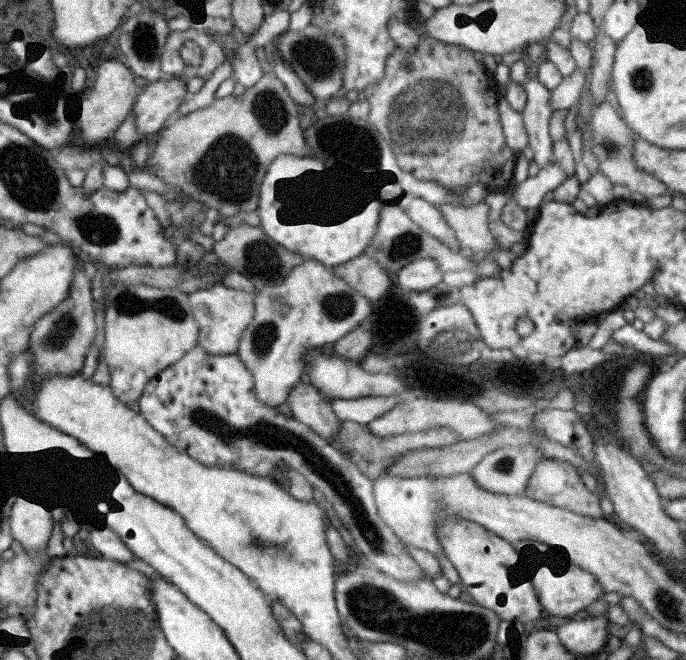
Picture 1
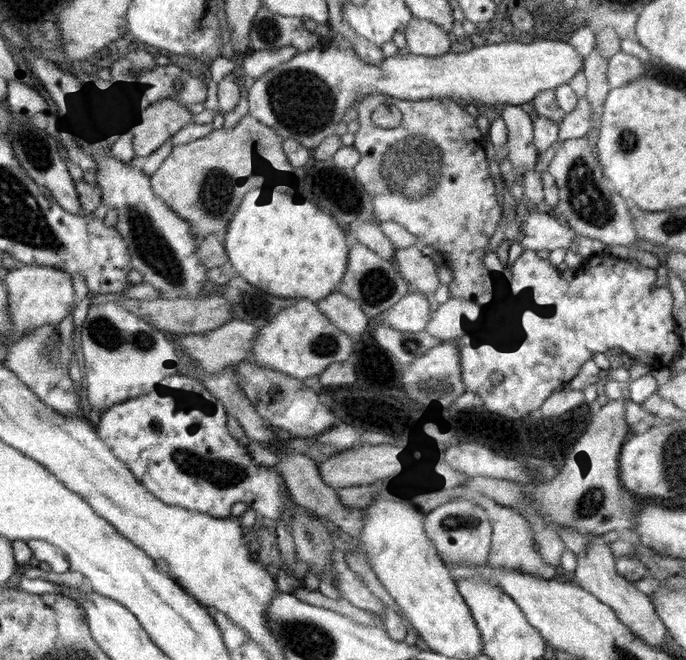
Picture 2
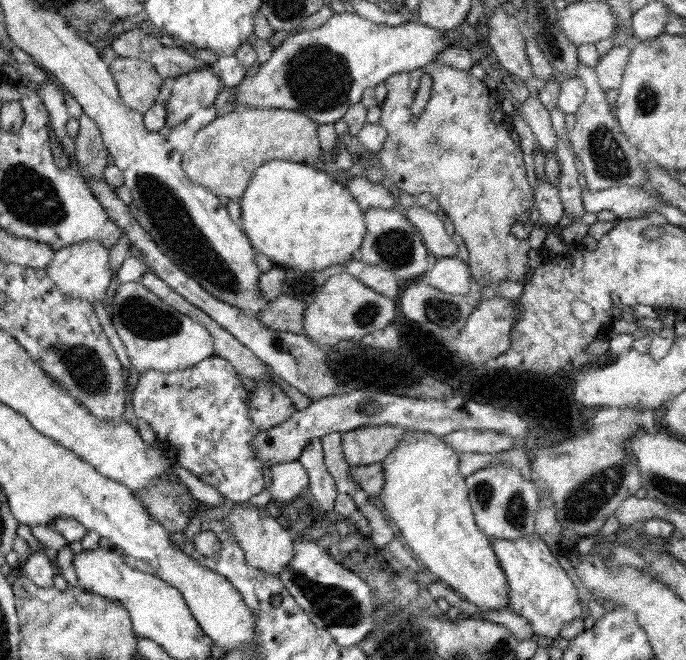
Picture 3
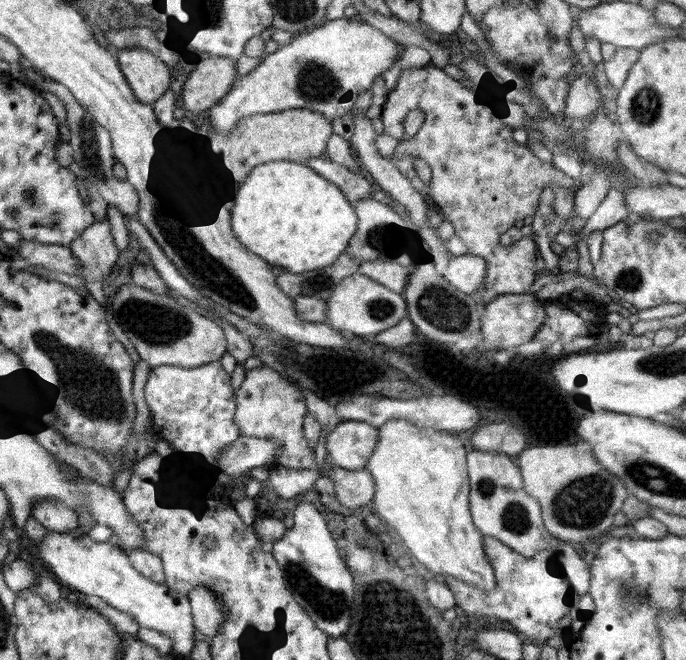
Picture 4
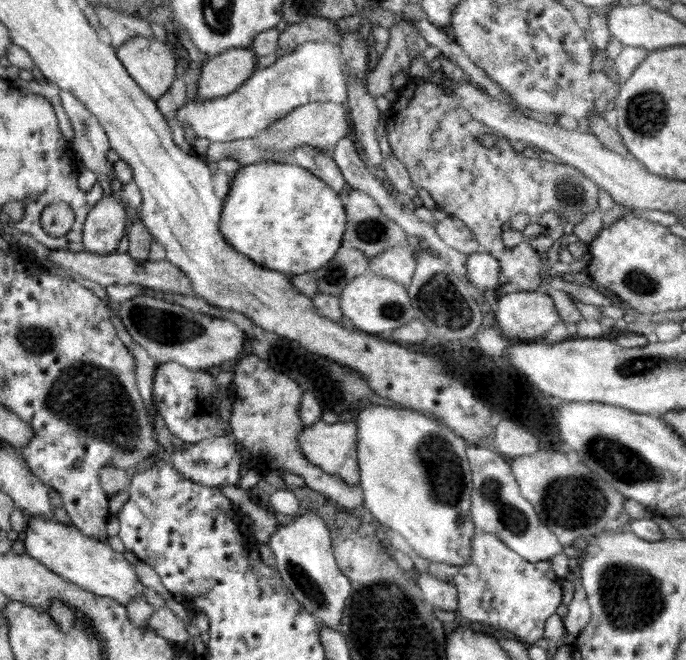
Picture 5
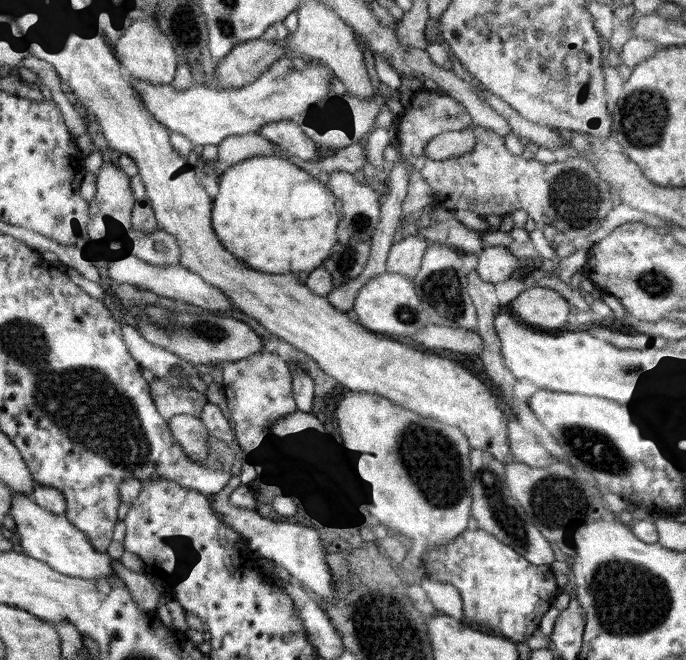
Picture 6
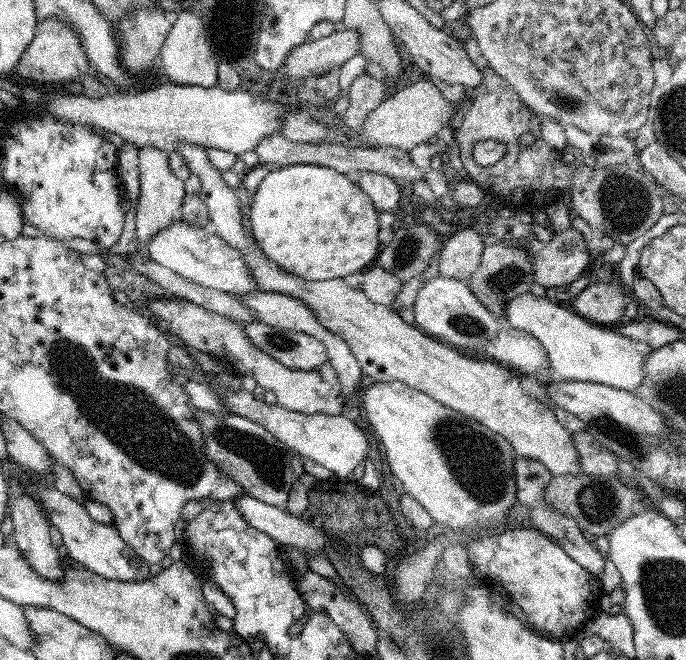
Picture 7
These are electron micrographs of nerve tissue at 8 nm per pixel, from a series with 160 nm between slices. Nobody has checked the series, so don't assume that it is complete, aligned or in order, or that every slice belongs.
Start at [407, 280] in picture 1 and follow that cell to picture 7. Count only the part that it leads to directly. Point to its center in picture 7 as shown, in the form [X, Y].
[567, 257]

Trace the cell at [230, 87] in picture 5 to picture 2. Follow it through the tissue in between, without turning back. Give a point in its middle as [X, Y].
[152, 130]

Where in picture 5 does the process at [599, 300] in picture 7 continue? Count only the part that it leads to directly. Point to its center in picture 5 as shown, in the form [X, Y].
[526, 316]

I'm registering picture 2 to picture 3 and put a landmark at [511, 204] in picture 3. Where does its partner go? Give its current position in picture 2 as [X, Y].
[488, 240]

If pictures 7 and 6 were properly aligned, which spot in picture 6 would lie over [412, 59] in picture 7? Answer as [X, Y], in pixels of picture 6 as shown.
[371, 54]

